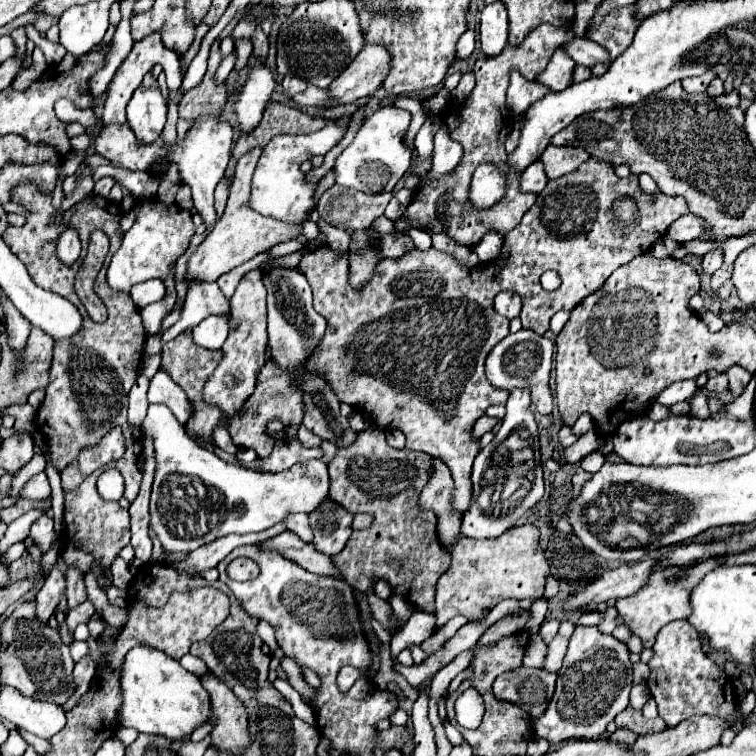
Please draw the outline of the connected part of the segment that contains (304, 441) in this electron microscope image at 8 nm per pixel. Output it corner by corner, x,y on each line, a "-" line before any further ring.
304,426
298,428
298,440
300,440
300,444
304,448
318,448
322,444
322,440
316,434
312,434
308,428
304,428

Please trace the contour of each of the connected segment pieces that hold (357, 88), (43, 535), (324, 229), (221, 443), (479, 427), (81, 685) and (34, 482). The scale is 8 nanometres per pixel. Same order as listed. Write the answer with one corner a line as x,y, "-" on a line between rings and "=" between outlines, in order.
366,44
354,62
332,82
330,96
340,104
352,104
364,100
382,88
388,76
392,56
386,46
=
46,514
36,520
30,528
30,538
34,540
34,544
42,550
42,552
48,552
52,542
56,542
56,530
54,530
54,522
52,518
48,518
=
318,220
318,228
322,234
326,234
326,242
330,244
330,248
338,250
338,252
344,252
348,250
348,244
350,244
350,236
344,234
344,230
336,230
334,226
328,226
328,222
324,220
=
216,428
216,432
214,432
214,444
216,444
218,448
230,452
230,454
236,454
236,452
238,452
238,448
234,446
234,442
232,442
232,438
228,436
226,428
=
482,416
478,422
476,422
476,426
472,428
472,436
474,438
480,438
484,432
490,432
494,426
496,426
496,418
488,418
488,416
=
86,656
86,658
82,658
80,662
76,662
76,666
74,666
74,682
76,682
76,690
72,692
72,696
62,704
62,708
68,712
68,710
72,710
72,706
76,706
76,702
88,692
88,686
90,686
90,680
92,680
92,676
94,676
94,672
96,672
96,668
94,668
94,662
90,660
90,656
=
45,472
36,474
36,478
32,478
20,496
26,496
26,498
32,498
32,500
44,500
50,496
50,484
48,484
48,478
46,478

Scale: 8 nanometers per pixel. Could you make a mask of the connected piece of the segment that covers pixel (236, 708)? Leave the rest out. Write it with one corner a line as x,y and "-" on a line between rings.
210,672
200,676
200,682
208,690
212,702
212,744
218,750
244,750
248,744
248,716
242,702

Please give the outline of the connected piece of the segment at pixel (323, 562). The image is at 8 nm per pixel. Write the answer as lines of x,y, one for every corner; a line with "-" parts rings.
284,530
284,532
276,534
274,538
268,538
268,540
260,542
260,544
256,544
256,546
276,550
278,554
282,554
284,558
300,564
308,572
342,578
340,572
332,566
332,562
330,562
330,558
326,554
320,554
318,550
314,550
312,544
300,542
300,538
296,538
296,534
292,534
292,530

